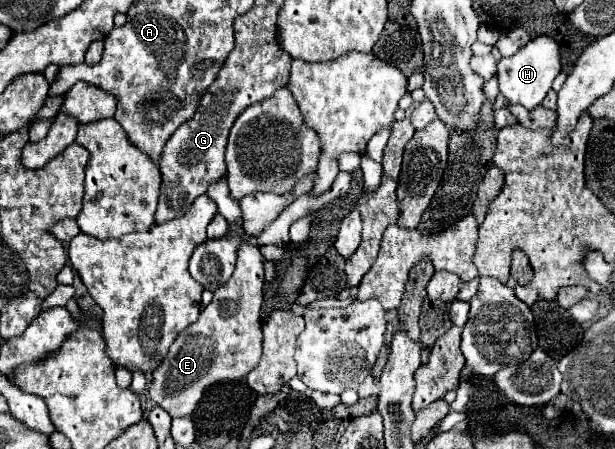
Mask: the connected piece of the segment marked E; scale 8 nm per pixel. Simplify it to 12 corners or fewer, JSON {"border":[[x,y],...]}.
{"border":[[241,244],[229,282],[151,374],[191,414],[261,358],[263,256]]}

